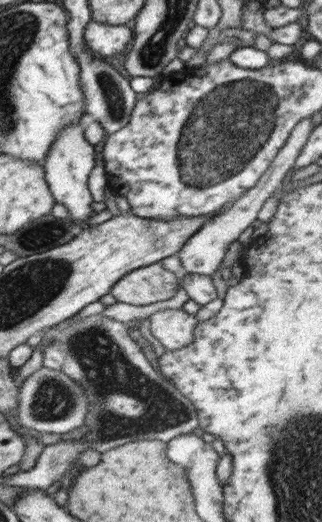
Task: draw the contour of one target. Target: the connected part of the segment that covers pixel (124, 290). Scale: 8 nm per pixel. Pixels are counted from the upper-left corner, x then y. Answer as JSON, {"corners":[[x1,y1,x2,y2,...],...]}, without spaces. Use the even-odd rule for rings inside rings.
{"corners":[[157,262,153,265,128,272,112,287,111,294,118,302,134,306,145,306,156,302,164,302,172,299,176,295,178,278,178,274,167,271,161,262]]}

